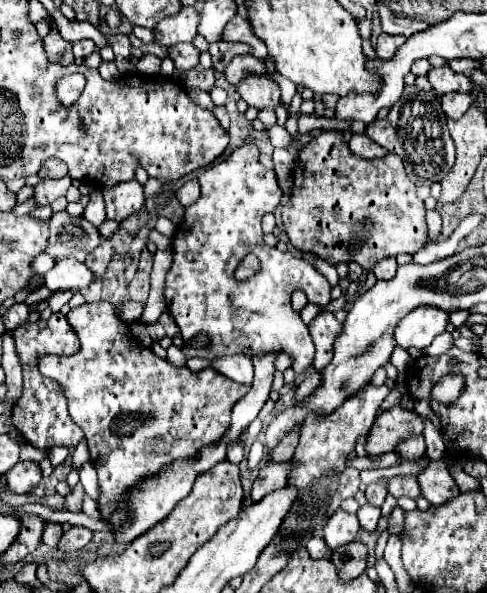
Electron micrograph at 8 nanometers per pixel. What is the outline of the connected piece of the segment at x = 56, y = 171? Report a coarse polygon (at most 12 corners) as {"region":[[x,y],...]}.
{"region":[[44,161],[42,179],[60,179],[68,173],[64,161]]}

